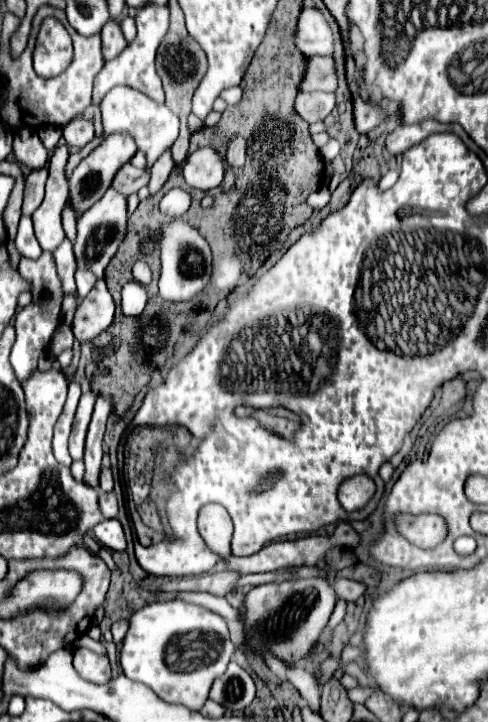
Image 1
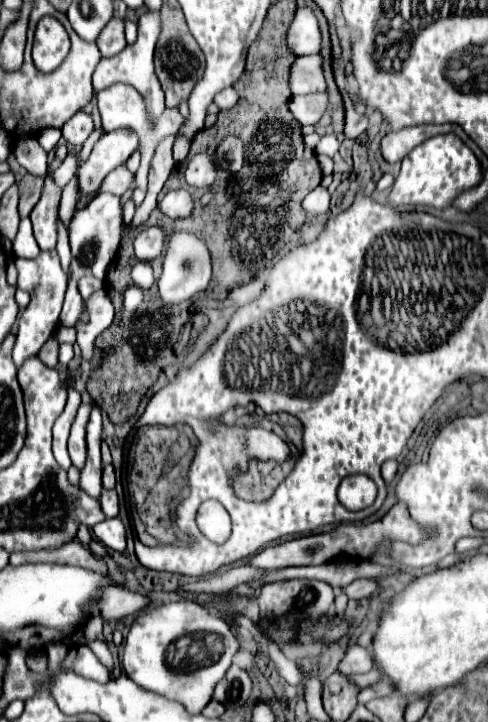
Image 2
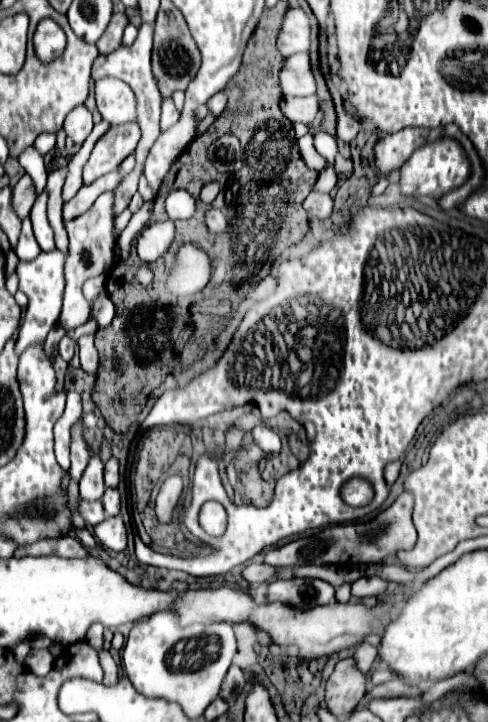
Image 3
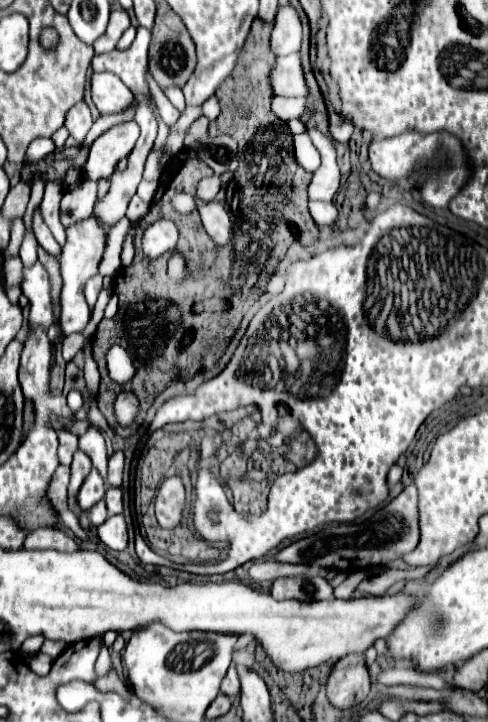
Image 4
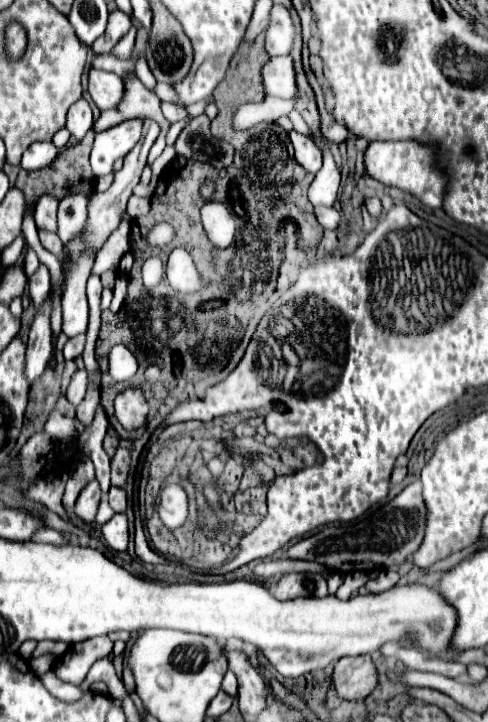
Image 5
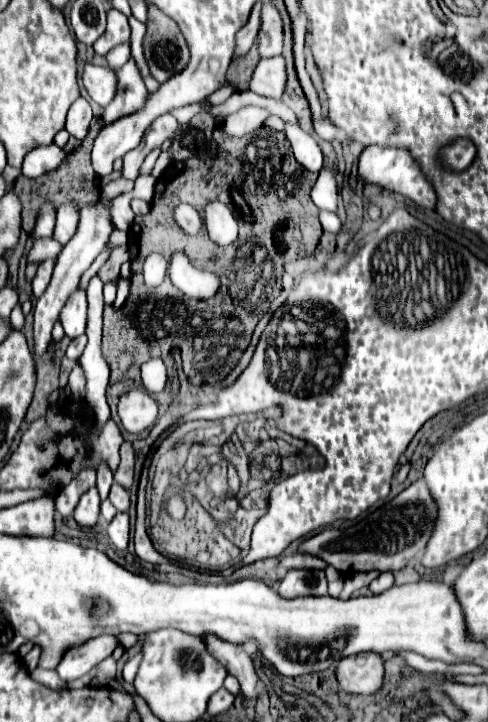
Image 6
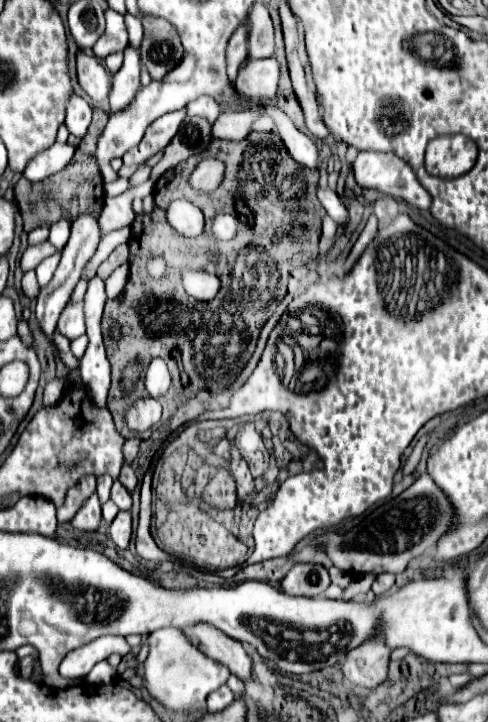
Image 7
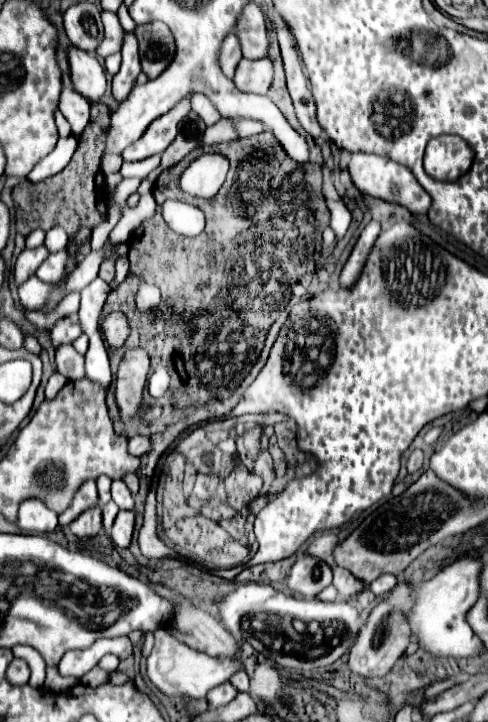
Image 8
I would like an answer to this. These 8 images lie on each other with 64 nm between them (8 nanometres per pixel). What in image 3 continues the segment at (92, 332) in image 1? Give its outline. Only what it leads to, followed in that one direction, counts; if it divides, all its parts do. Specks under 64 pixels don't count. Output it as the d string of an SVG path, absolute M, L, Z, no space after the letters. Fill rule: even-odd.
M110 298L94 302L92 316L98 320L98 326L108 326L112 322L114 314L116 314L116 306L114 306L114 302ZM94 334L82 336L78 340L78 346L80 346L80 362L82 362L84 372L96 376L96 372L98 372L98 352L94 348Z

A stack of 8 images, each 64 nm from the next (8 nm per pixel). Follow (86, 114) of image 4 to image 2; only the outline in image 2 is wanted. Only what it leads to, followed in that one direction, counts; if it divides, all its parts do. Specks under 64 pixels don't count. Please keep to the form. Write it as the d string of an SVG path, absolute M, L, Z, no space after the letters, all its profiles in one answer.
M80 110L62 126L62 136L74 146L82 146L84 140L92 134L92 130L94 130L94 126L92 126L90 114Z

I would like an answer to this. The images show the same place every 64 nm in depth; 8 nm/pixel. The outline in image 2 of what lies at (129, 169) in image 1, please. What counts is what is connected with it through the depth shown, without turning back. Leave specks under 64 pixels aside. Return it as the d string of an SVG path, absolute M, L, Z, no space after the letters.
M122 164L120 168L112 170L104 178L104 184L100 184L100 192L110 192L110 194L116 194L116 196L122 196L132 186L136 186L136 176Z

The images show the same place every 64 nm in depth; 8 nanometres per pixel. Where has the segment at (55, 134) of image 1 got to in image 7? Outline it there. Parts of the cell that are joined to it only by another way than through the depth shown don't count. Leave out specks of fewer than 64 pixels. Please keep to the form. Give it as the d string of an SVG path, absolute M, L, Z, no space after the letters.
M54 144L52 148L48 148L44 154L38 154L28 164L28 168L24 170L24 176L32 182L40 182L40 180L60 172L74 156L74 150L76 148L70 144Z

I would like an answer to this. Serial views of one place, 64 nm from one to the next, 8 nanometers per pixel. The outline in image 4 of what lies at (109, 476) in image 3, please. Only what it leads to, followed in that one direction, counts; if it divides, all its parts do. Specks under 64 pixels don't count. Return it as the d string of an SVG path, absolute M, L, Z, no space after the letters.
M118 450L110 456L110 462L108 462L108 486L120 486L122 472L124 472L124 452Z

